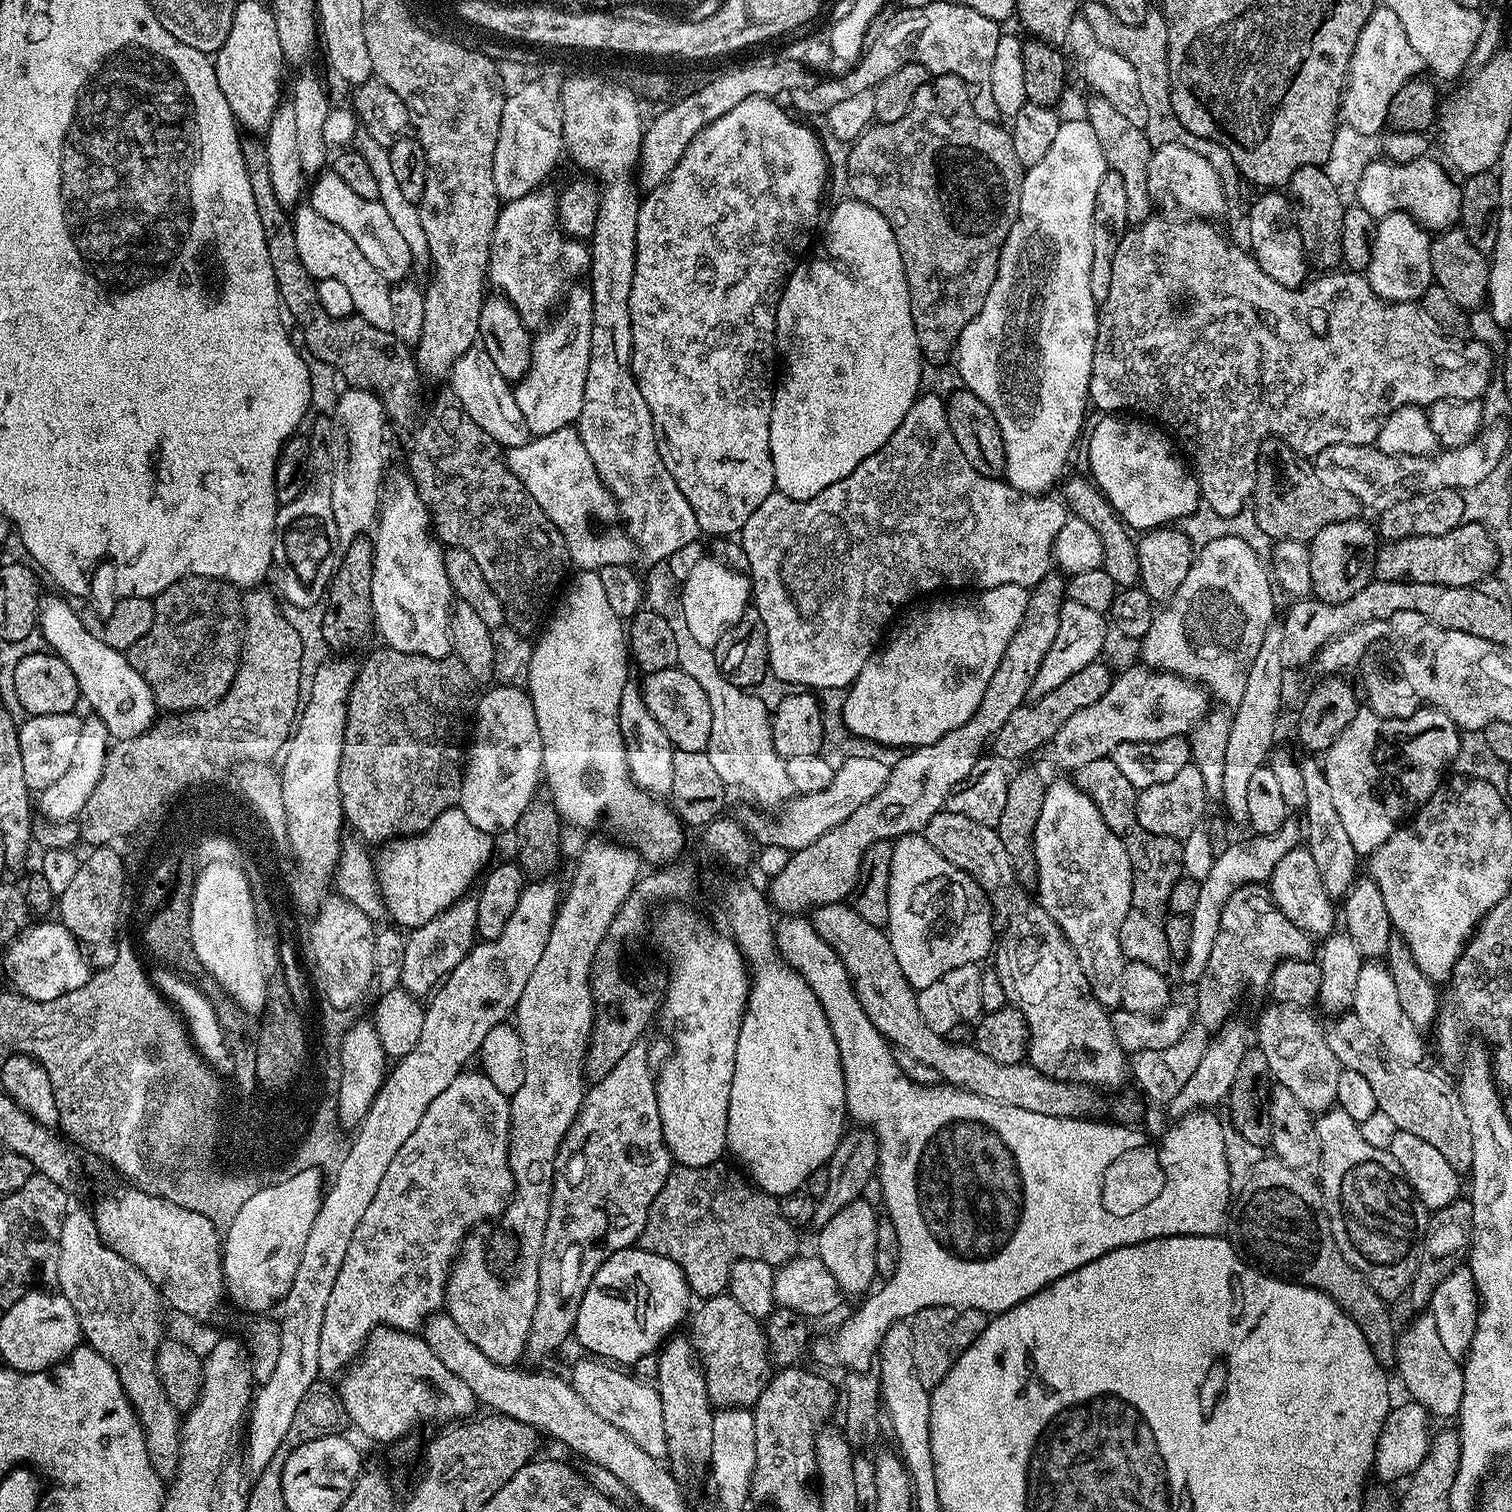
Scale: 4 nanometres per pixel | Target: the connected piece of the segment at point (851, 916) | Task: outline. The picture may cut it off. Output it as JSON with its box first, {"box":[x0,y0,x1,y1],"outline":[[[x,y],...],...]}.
{"box":[810,903,1092,1118],"outline":[[[851,903],[826,904],[823,908],[813,908],[810,919],[814,930],[838,954],[842,966],[846,966],[866,1018],[883,1034],[893,1049],[905,1051],[926,1066],[937,1070],[943,1083],[953,1088],[965,1088],[967,1092],[990,1098],[1022,1110],[1034,1110],[1034,1114],[1063,1116],[1065,1118],[1084,1118],[1092,1108],[1091,1087],[1083,1084],[1069,1084],[1067,1080],[1056,1080],[1053,1076],[1042,1074],[1027,1062],[1018,1064],[999,1064],[994,1058],[986,1058],[975,1046],[950,1044],[939,1036],[930,1026],[926,1026],[922,1014],[918,1014],[917,989],[906,982],[894,949],[890,947],[888,933],[884,928],[870,926],[862,914],[856,912]]]}

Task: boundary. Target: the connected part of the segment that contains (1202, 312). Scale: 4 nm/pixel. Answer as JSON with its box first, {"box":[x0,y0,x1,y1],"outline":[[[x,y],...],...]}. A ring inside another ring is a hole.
{"box":[1088,214,1494,501],"outline":[[[1159,214],[1153,215],[1151,218],[1143,220],[1140,224],[1129,227],[1128,231],[1120,237],[1118,242],[1118,250],[1114,250],[1114,266],[1110,266],[1110,290],[1106,293],[1106,302],[1102,302],[1098,306],[1096,317],[1098,318],[1098,334],[1094,342],[1094,358],[1092,359],[1092,369],[1090,370],[1090,386],[1088,387],[1088,398],[1093,405],[1096,404],[1104,414],[1120,414],[1129,408],[1129,413],[1143,414],[1145,417],[1151,418],[1157,425],[1163,426],[1175,439],[1178,441],[1179,447],[1186,453],[1187,459],[1190,461],[1191,467],[1196,474],[1196,481],[1200,483],[1200,492],[1224,492],[1224,496],[1228,496],[1228,492],[1244,492],[1244,496],[1248,501],[1251,501],[1252,492],[1255,490],[1255,478],[1253,476],[1254,456],[1248,447],[1251,446],[1253,436],[1254,441],[1259,442],[1269,438],[1275,438],[1289,444],[1295,452],[1300,453],[1305,458],[1314,458],[1322,450],[1326,450],[1326,446],[1338,446],[1339,444],[1367,444],[1369,446],[1375,445],[1378,434],[1380,433],[1380,425],[1383,424],[1384,419],[1388,417],[1391,412],[1398,410],[1407,404],[1414,404],[1417,406],[1430,406],[1439,400],[1474,400],[1483,397],[1483,392],[1487,390],[1488,383],[1494,380],[1494,356],[1492,360],[1492,352],[1480,340],[1472,340],[1473,338],[1453,338],[1450,336],[1443,336],[1439,330],[1436,329],[1435,324],[1428,319],[1424,314],[1423,308],[1419,303],[1409,302],[1406,304],[1393,304],[1387,300],[1379,298],[1374,299],[1372,294],[1372,287],[1368,281],[1367,275],[1353,272],[1349,270],[1332,270],[1327,274],[1320,274],[1316,281],[1305,283],[1299,288],[1287,288],[1278,282],[1274,282],[1274,278],[1270,278],[1270,274],[1266,274],[1258,266],[1258,262],[1247,251],[1244,252],[1236,244],[1231,244],[1218,229],[1215,228],[1215,223],[1209,222],[1204,218],[1180,218],[1184,220],[1163,220]],[[1184,300],[1184,309],[1181,311],[1176,309],[1176,304],[1182,303]],[[1372,302],[1372,320],[1368,320],[1368,303]]]}

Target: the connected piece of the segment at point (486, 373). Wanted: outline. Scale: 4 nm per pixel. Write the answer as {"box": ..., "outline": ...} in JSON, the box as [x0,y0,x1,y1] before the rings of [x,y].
{"box":[451,346,530,449],"outline":[[[473,346],[466,350],[466,354],[462,354],[462,358],[458,358],[458,362],[452,364],[451,384],[451,395],[455,396],[462,411],[474,418],[474,422],[478,422],[478,426],[482,426],[482,430],[490,434],[496,444],[513,449],[528,443],[530,433],[522,418],[522,410],[518,410],[513,385],[506,378],[502,378],[502,374],[498,374],[494,361],[484,348]]]}

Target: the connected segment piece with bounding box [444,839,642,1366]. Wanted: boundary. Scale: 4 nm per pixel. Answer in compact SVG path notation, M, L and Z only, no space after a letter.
M615 839L612 840L592 840L581 850L580 861L576 864L576 873L572 876L572 889L569 892L567 889L563 893L560 906L556 909L556 921L550 930L550 938L546 942L546 950L542 954L542 959L539 960L538 966L534 966L534 974L530 974L530 979L526 981L526 990L522 990L522 998L518 998L518 1002L516 1003L514 1027L522 1038L524 1065L526 1066L526 1078L522 1082L522 1086L518 1086L516 1093L510 1097L512 1101L512 1105L510 1106L510 1122L512 1125L510 1126L508 1157L510 1158L510 1170L516 1179L516 1191L512 1197L512 1201L499 1217L498 1223L500 1225L493 1230L488 1244L482 1237L476 1236L477 1234L469 1235L465 1239L459 1256L452 1261L452 1271L448 1273L448 1285L444 1291L447 1316L454 1318L454 1322L458 1322L458 1330L462 1330L462 1334L466 1334L466 1338L470 1338L470 1342L474 1342L474 1346L478 1346L478 1350L482 1350L482 1354L486 1354L486 1358L490 1358L499 1364L516 1366L521 1363L520 1355L526 1352L528 1348L530 1326L534 1322L534 1306L538 1306L538 1262L540 1261L540 1251L542 1250L542 1238L546 1234L546 1218L550 1214L552 1184L556 1180L556 1166L558 1157L561 1155L560 1147L570 1130L572 1119L580 1112L586 1091L588 1039L592 1033L592 1023L596 1017L596 1007L592 1001L592 963L594 962L594 954L598 954L598 946L602 942L602 938L606 938L606 930L610 926L610 922L614 922L614 918L618 914L622 902L626 902L626 898L632 893L632 887L636 885L636 881L642 875L642 869L640 869L642 857L640 853L631 846L625 846Z

